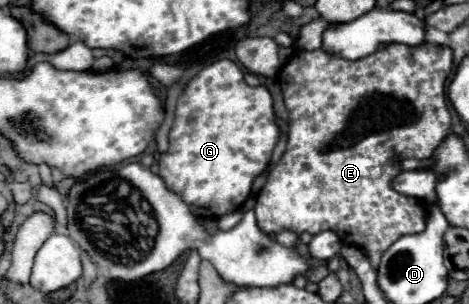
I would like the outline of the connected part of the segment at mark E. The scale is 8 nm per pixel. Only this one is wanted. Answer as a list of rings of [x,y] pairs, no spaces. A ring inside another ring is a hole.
[[[392,43],[392,45],[386,45],[386,47],[382,47],[382,49],[380,49],[380,51],[376,51],[376,53],[372,53],[372,55],[368,55],[368,57],[364,57],[364,59],[356,59],[356,61],[348,61],[348,59],[342,59],[342,57],[334,57],[334,55],[330,55],[330,53],[326,53],[326,51],[322,51],[322,49],[316,49],[316,51],[298,51],[298,53],[296,53],[296,55],[294,55],[294,57],[292,57],[292,59],[290,59],[290,61],[288,61],[288,63],[286,63],[286,65],[284,65],[284,69],[282,69],[282,81],[284,81],[284,87],[282,87],[282,93],[284,93],[284,105],[286,105],[286,109],[288,109],[288,145],[286,145],[286,151],[284,151],[284,155],[282,155],[282,157],[280,157],[280,161],[278,161],[278,163],[276,163],[276,165],[274,165],[274,167],[272,167],[272,169],[270,169],[270,173],[268,173],[268,179],[266,179],[266,185],[264,185],[264,187],[262,187],[262,189],[260,189],[260,193],[258,193],[258,197],[256,197],[256,207],[254,207],[254,211],[256,211],[256,221],[258,221],[258,227],[260,227],[260,229],[262,229],[262,231],[264,231],[264,233],[266,233],[266,235],[272,235],[272,233],[274,233],[274,235],[276,235],[276,233],[280,233],[280,231],[294,231],[294,233],[298,233],[298,235],[300,235],[300,233],[304,233],[304,231],[308,231],[308,233],[312,233],[312,235],[316,235],[316,233],[322,233],[322,231],[334,231],[334,233],[336,233],[336,235],[338,235],[338,237],[340,237],[340,241],[342,241],[342,243],[344,243],[344,245],[356,245],[356,247],[360,247],[360,249],[364,249],[364,253],[366,253],[366,257],[368,257],[368,259],[370,259],[370,265],[372,265],[372,267],[374,267],[374,269],[376,269],[376,267],[378,267],[378,261],[380,261],[380,257],[382,257],[382,253],[384,253],[384,251],[386,251],[386,249],[388,249],[388,247],[390,247],[390,245],[392,245],[392,243],[394,243],[394,241],[396,241],[396,239],[398,239],[398,237],[402,237],[402,235],[412,235],[412,233],[422,233],[422,231],[424,231],[424,229],[426,229],[426,211],[424,211],[424,207],[422,207],[422,205],[420,205],[420,201],[418,201],[418,199],[414,199],[414,197],[404,197],[404,195],[400,195],[400,193],[396,193],[396,191],[394,191],[394,189],[392,189],[392,187],[390,187],[390,181],[392,181],[392,179],[394,179],[394,177],[396,177],[396,175],[398,175],[398,171],[400,171],[400,169],[398,169],[398,165],[396,165],[396,161],[394,161],[394,159],[396,159],[396,157],[398,157],[398,155],[400,155],[400,157],[414,157],[414,159],[428,159],[428,157],[430,157],[430,155],[432,155],[432,151],[434,151],[434,149],[436,149],[436,147],[438,147],[438,145],[440,145],[440,141],[442,141],[442,139],[444,139],[444,137],[446,137],[446,135],[448,135],[448,133],[450,133],[450,113],[448,113],[448,107],[446,107],[446,97],[444,97],[444,83],[446,83],[446,77],[448,77],[448,73],[450,73],[450,69],[452,69],[452,51],[398,51],[398,45],[396,45],[396,43]],[[376,147],[386,147],[386,153],[378,153],[378,151],[376,151]]]

